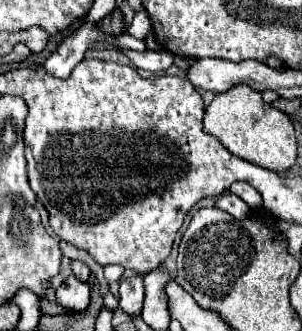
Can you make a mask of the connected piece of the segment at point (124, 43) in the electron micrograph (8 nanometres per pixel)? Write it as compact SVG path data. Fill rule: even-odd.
M123 33L115 43L117 43L117 49L135 49L135 51L139 51L139 53L145 53L145 51L147 51L147 45L145 45L143 41L133 39L133 37L129 37L127 33Z

